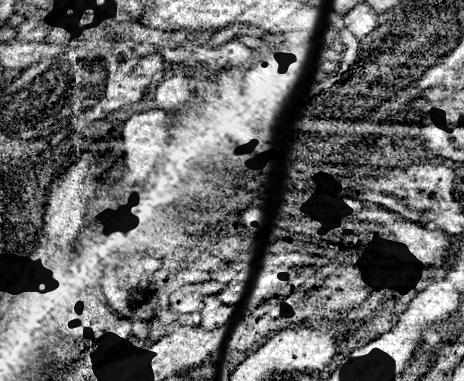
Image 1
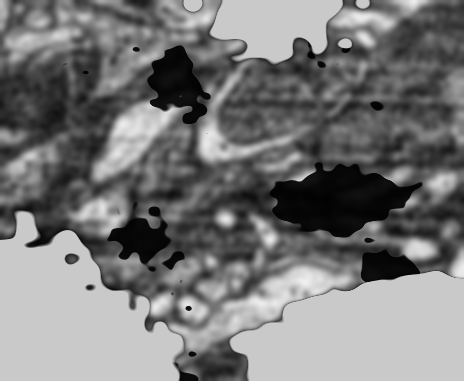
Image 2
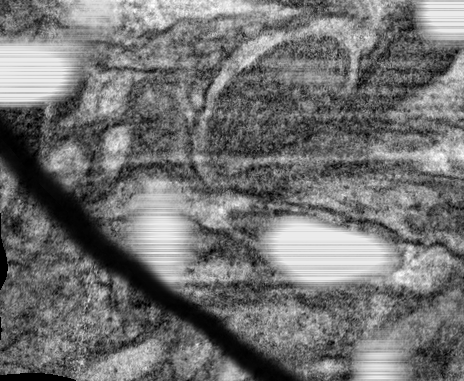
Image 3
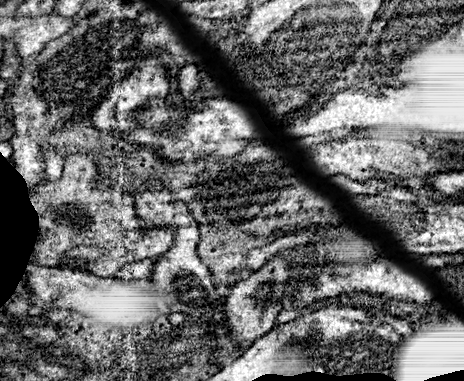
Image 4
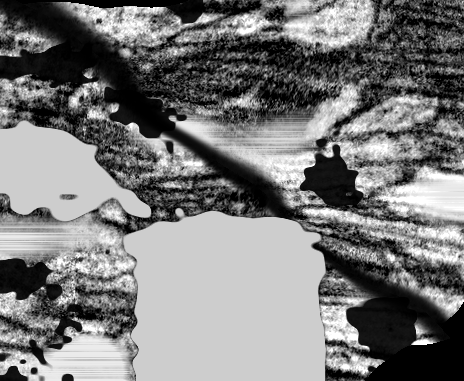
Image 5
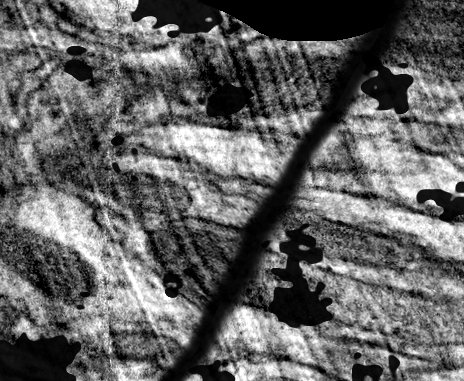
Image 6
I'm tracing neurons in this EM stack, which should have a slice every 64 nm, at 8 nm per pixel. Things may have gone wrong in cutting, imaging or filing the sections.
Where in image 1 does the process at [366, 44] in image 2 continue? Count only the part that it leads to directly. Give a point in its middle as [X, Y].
[364, 22]

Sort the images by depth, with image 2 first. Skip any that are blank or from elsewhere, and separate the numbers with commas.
2, 1, 3, 4, 5, 6

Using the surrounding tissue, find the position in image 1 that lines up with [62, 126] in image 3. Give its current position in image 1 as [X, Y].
[92, 110]

